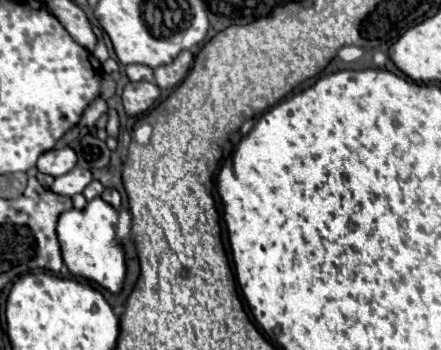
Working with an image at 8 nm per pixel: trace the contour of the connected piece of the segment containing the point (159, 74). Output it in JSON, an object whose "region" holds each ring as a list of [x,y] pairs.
{"region":[[[182,52],[172,64],[166,64],[166,66],[160,66],[154,70],[154,78],[156,78],[156,86],[160,86],[160,90],[172,90],[174,86],[178,86],[190,66],[192,66],[192,60],[194,60],[194,54],[192,52]]]}

